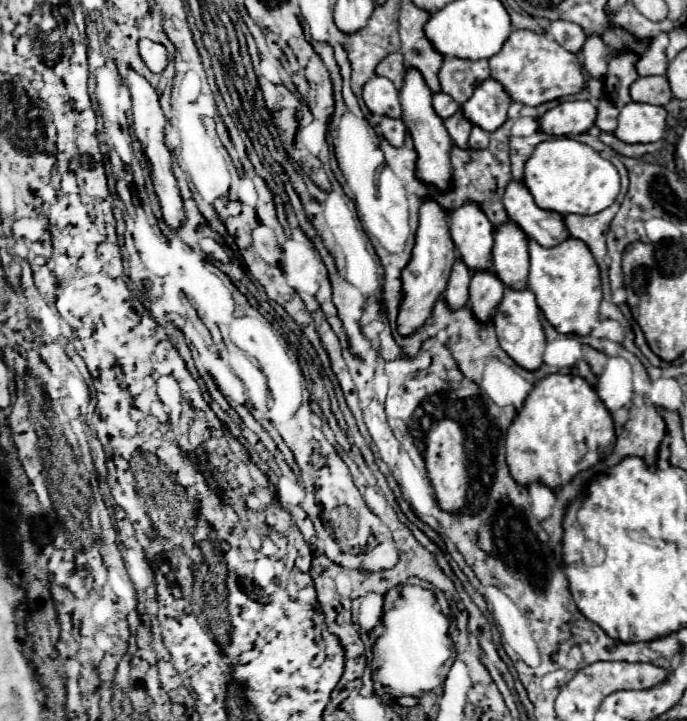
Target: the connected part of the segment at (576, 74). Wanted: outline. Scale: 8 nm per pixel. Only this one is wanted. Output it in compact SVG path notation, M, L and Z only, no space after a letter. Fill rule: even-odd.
M511 30L501 50L489 58L489 70L491 78L505 88L511 100L525 106L539 106L549 100L573 96L585 88L585 76L577 56L561 48L547 34L531 30Z

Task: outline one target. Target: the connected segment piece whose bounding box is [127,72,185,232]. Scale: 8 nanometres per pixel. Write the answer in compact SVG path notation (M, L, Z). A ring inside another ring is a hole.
M129 72L127 74L127 86L131 90L131 100L133 100L133 130L141 142L147 166L151 170L151 180L153 180L153 188L155 194L159 198L161 204L161 212L163 212L163 222L169 226L169 230L179 230L185 222L185 210L183 210L183 200L179 194L179 186L177 180L173 176L171 170L171 152L167 150L165 142L163 142L163 128L165 128L165 116L163 110L159 106L159 96L155 92L155 88L137 72Z

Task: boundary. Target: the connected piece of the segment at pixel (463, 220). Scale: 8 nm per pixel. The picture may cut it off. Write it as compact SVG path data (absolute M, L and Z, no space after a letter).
M465 204L449 214L449 230L461 260L475 270L491 270L493 226L477 204Z

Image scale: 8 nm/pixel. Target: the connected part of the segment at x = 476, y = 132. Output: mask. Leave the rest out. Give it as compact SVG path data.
M473 126L471 136L469 136L469 148L473 150L483 150L489 146L489 134L485 130L481 130L479 126Z

